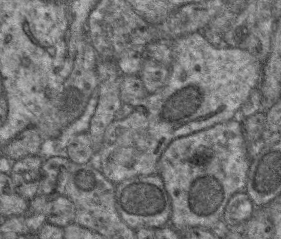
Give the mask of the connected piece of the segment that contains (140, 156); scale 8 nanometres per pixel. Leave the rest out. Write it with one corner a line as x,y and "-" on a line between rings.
202,31
185,35
170,43
173,60
167,84
160,91
137,101
137,106
128,117
114,120
105,132
102,147
95,154
92,165
115,185
133,177
158,174
159,159
173,140
239,118
241,107
261,82
264,64
247,50
227,45
213,46

